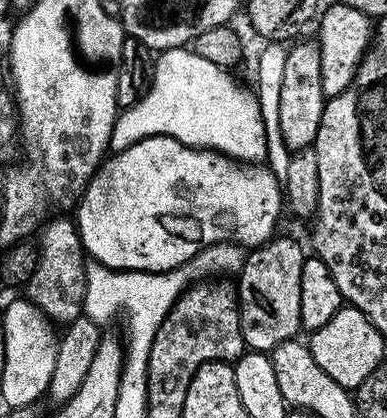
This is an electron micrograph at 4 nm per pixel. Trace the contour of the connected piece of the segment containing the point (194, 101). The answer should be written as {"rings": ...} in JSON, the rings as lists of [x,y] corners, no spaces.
{"rings":[[[268,42],[263,45],[260,57],[256,60],[256,96],[244,90],[230,75],[213,62],[198,56],[189,47],[171,48],[159,53],[153,63],[152,82],[148,91],[132,107],[123,109],[114,122],[112,137],[108,143],[112,152],[121,152],[134,142],[144,141],[148,137],[166,136],[182,142],[191,148],[209,148],[221,152],[237,162],[244,164],[261,163],[268,152],[267,163],[273,169],[285,167],[290,157],[290,150],[278,130],[278,106],[282,103],[282,74],[286,71],[288,48],[280,42]]]}

